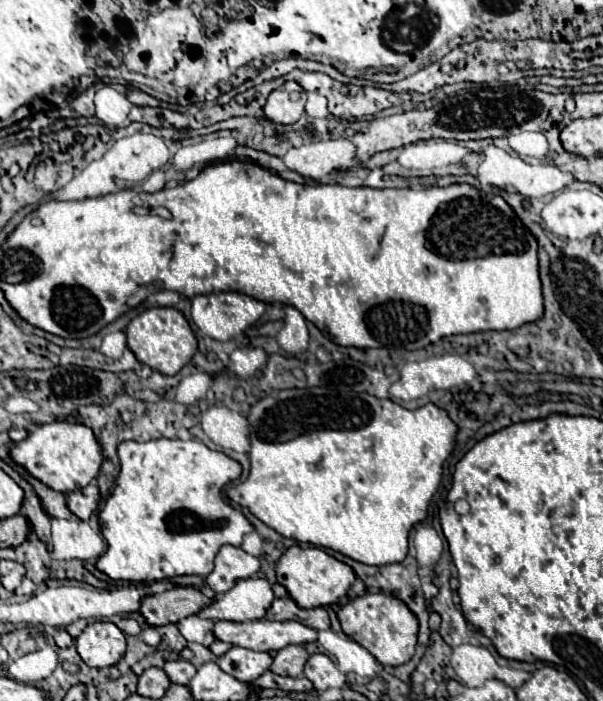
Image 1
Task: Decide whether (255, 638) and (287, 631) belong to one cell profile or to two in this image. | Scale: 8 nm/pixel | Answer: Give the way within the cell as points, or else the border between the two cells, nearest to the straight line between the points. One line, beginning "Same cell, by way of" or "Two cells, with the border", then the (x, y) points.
Same cell, by way of (270, 629)

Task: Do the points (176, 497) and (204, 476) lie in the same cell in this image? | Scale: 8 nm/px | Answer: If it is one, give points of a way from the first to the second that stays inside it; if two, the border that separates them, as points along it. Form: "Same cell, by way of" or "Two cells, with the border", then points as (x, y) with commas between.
Same cell, by way of (189, 485)

